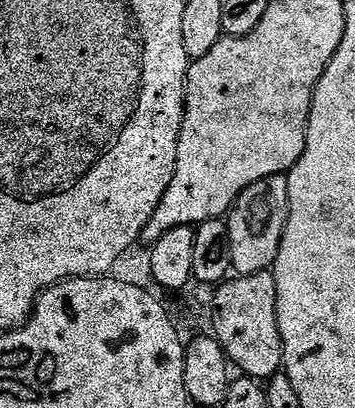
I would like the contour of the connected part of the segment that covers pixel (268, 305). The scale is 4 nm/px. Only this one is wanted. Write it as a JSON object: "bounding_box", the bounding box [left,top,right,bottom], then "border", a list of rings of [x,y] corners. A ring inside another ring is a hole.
{"bounding_box":[210,271,284,382],"border":[[[271,271],[250,274],[249,276],[233,275],[217,287],[216,297],[210,309],[214,335],[224,347],[224,353],[229,361],[241,368],[245,377],[257,382],[267,382],[281,371],[284,366],[284,347],[282,334],[278,330],[278,306],[276,305],[276,283]]]}

